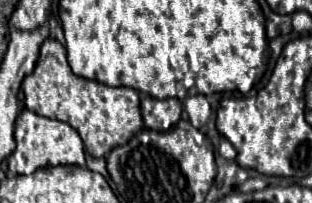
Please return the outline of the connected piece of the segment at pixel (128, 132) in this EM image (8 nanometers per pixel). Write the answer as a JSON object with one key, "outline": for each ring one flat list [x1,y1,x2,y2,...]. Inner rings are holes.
{"outline":[[47,39,41,45,39,61,33,73,25,77,21,89,25,95,23,103,26,109,69,123,81,135,87,153,93,157,105,157,113,147,125,145,129,137,143,129,139,93,131,87,109,87,99,81,77,77,67,63,65,47,57,39]]}

